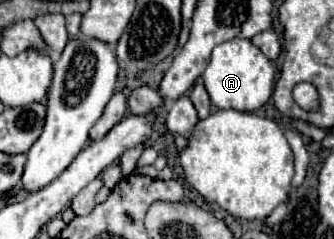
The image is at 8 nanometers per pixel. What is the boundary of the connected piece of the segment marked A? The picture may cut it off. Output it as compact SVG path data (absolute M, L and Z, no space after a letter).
M228 40L212 50L210 64L202 74L204 86L216 108L234 108L240 112L254 112L262 108L274 90L274 66L250 40Z

